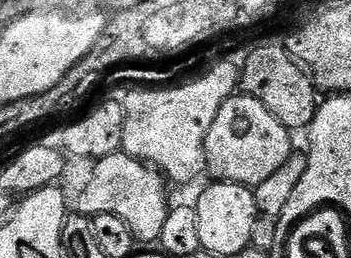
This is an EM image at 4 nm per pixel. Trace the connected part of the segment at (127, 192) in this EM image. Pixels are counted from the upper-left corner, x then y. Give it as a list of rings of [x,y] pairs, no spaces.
[[[124,151],[106,153],[98,156],[96,161],[97,166],[94,167],[93,174],[86,179],[85,186],[77,197],[76,212],[90,219],[100,213],[115,215],[123,219],[123,223],[127,223],[138,242],[160,242],[163,223],[167,223],[171,208],[169,197],[165,194],[166,182],[162,174]]]

